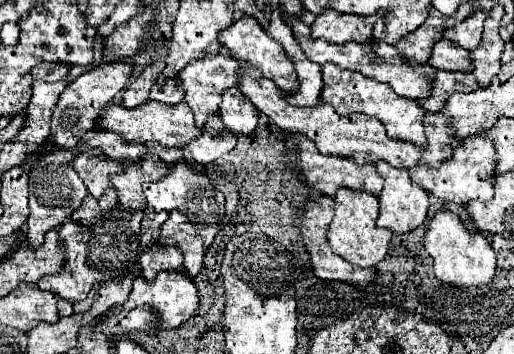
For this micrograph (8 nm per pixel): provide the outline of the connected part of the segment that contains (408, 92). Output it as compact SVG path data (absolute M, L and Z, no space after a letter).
M288 18L288 22L292 24L292 32L294 32L296 40L300 42L304 54L312 62L318 62L318 64L332 62L332 64L336 64L340 68L356 70L356 72L362 72L364 76L370 76L374 80L388 82L392 86L392 90L398 96L404 96L404 98L416 100L416 98L430 96L430 86L432 86L434 74L436 74L436 68L432 68L430 64L408 64L408 62L402 62L402 58L396 52L396 48L386 44L386 42L376 42L376 46L370 48L368 44L342 44L342 46L338 46L338 44L328 44L326 40L312 40L310 34L306 34L306 24L302 20Z

